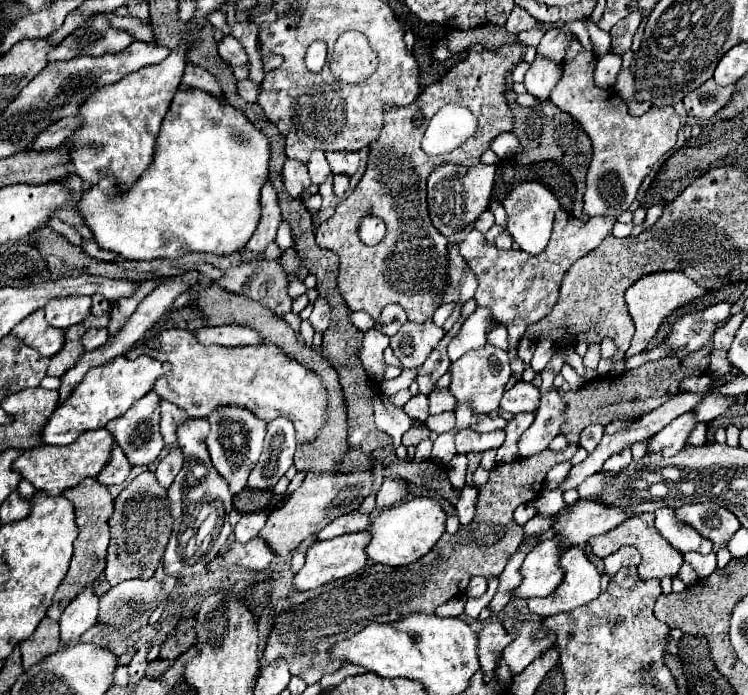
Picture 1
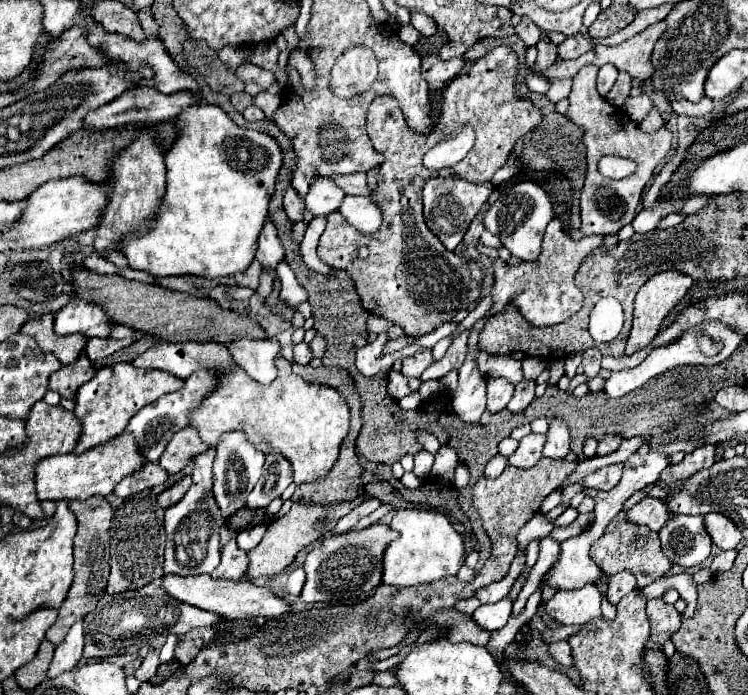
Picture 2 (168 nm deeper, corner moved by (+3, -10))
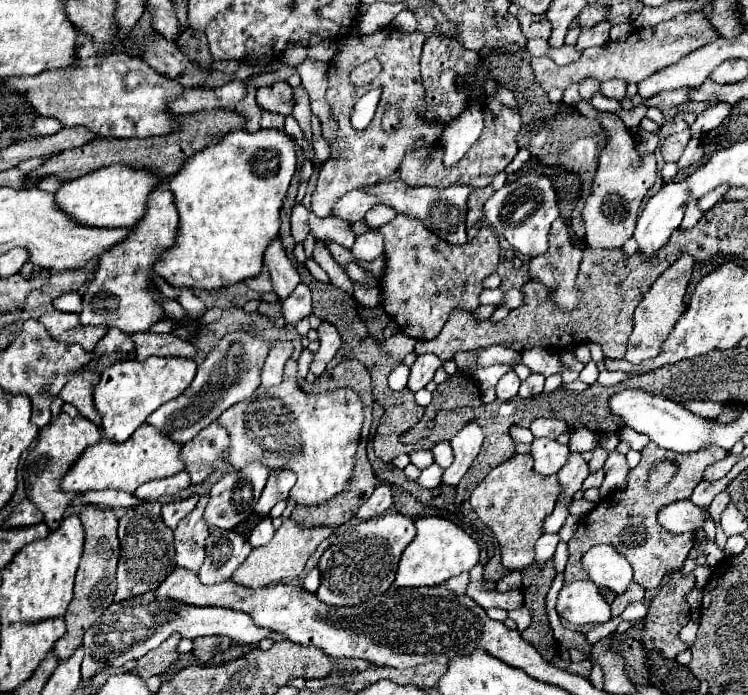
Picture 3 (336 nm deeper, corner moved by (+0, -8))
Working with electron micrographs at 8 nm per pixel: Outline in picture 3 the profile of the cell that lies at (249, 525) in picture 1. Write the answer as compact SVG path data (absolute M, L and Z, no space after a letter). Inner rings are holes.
M264 518L254 530L252 530L252 534L250 534L250 544L254 546L254 548L258 548L258 546L266 546L270 540L272 540L272 536L274 536L274 526L272 526L272 518Z

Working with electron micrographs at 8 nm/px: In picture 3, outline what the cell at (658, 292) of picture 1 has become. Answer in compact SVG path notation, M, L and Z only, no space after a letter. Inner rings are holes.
M682 254L674 264L666 268L666 272L646 292L644 300L638 304L634 312L634 330L630 334L628 350L624 356L628 362L644 362L648 358L654 358L660 352L662 342L668 338L670 330L674 328L674 324L680 320L680 316L686 310L684 294L692 276L692 266L694 266L694 258L690 254Z

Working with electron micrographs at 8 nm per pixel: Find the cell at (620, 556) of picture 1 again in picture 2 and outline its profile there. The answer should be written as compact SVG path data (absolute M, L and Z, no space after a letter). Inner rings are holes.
M623 570L623 572L617 572L617 574L611 574L607 578L607 598L611 604L617 604L627 592L631 592L635 588L635 576L633 572L629 570Z

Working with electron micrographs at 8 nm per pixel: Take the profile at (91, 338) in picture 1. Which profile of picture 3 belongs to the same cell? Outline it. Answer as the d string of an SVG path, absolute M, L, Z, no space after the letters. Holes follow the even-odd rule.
M108 330L108 334L96 344L94 354L108 354L108 352L124 352L124 354L132 354L134 352L134 344L132 340L120 332L120 330Z

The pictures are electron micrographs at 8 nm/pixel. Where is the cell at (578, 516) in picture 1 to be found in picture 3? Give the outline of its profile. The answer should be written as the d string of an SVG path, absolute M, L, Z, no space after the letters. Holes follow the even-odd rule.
M682 500L682 502L674 502L666 508L662 508L658 512L658 520L660 524L674 534L680 532L692 532L696 528L702 528L704 522L710 518L708 508L700 508L696 504L692 504L690 500Z

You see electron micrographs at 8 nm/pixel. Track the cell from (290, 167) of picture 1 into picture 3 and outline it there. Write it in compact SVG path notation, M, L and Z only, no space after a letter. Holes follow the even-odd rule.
M296 204L292 208L290 220L292 220L292 238L294 238L296 244L302 244L306 240L308 232L310 232L310 228L308 228L308 216L310 216L310 212L304 206Z

